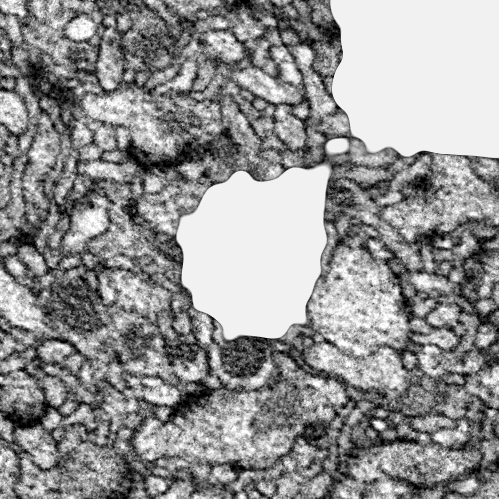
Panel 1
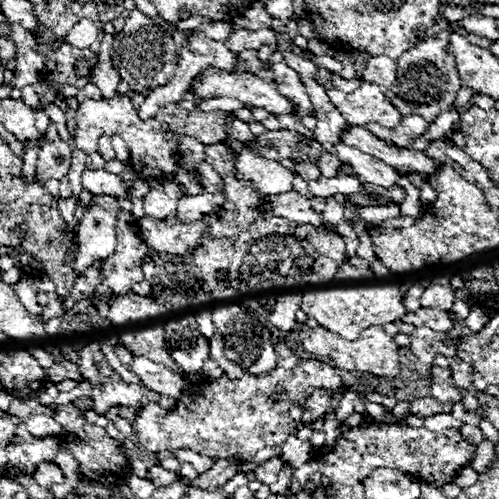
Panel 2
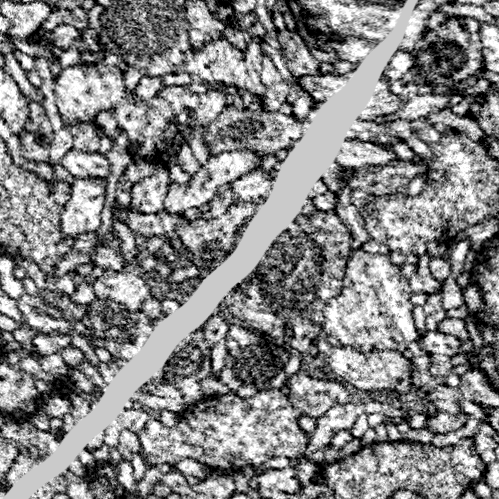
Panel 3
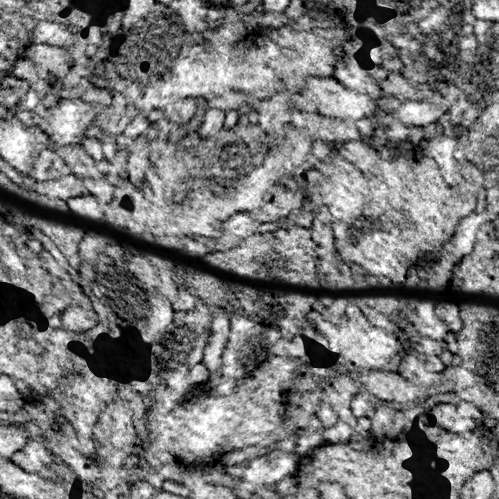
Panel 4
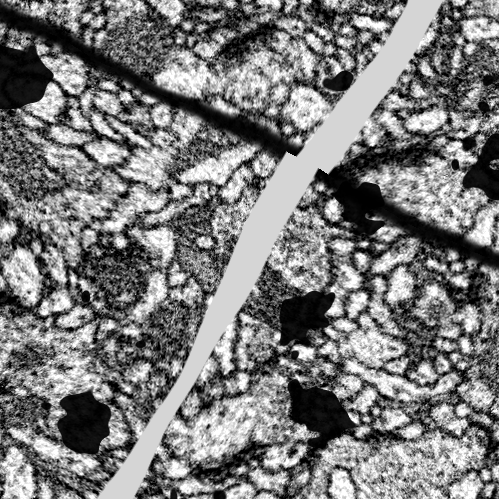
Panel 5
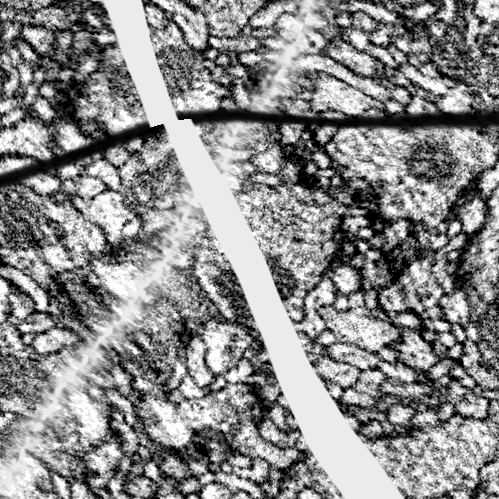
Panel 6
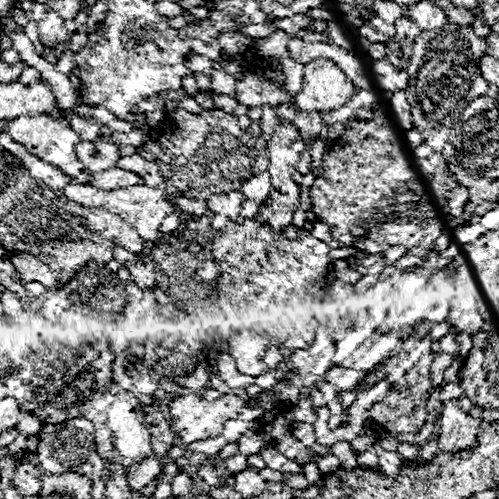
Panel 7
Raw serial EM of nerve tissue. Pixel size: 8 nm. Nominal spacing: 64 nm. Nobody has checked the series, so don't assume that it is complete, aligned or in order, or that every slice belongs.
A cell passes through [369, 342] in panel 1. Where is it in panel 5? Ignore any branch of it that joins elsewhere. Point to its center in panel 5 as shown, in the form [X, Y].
[402, 287]

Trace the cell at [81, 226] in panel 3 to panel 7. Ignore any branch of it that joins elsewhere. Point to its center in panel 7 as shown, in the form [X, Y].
[114, 178]

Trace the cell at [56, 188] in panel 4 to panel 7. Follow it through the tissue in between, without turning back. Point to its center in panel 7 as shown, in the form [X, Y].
[54, 179]

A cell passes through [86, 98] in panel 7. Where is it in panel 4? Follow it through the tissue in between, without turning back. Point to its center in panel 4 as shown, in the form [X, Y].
[152, 57]

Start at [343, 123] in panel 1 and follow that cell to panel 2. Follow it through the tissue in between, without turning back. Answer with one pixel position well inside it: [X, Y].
[412, 126]

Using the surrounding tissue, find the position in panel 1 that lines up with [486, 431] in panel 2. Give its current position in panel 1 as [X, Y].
[490, 443]

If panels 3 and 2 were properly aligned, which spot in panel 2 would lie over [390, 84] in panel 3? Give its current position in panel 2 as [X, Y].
[380, 92]

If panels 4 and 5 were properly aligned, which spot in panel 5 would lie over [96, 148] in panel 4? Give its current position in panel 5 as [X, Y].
[112, 99]

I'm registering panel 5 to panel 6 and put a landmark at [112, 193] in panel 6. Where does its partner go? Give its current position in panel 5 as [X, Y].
[148, 159]

